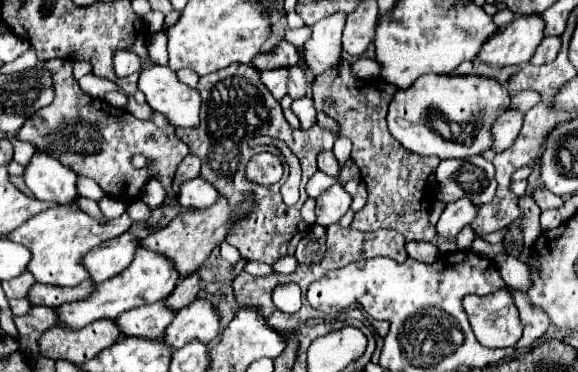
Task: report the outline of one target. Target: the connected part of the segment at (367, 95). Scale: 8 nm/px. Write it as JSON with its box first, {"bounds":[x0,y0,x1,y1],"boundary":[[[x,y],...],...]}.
{"bounds":[312,61,442,241],"boundary":[[[340,61],[336,67],[326,71],[324,75],[316,77],[312,81],[312,95],[318,111],[324,111],[340,125],[340,137],[348,137],[352,141],[352,161],[358,165],[360,175],[368,189],[368,201],[366,205],[354,213],[354,219],[350,223],[352,229],[358,231],[378,231],[378,229],[396,229],[400,231],[406,241],[432,241],[436,237],[436,229],[430,225],[428,213],[432,203],[436,201],[436,181],[434,171],[442,159],[438,157],[424,157],[412,151],[406,151],[386,129],[386,111],[394,97],[396,89],[390,87],[390,83],[382,81],[358,81],[350,73],[350,63]]]}

